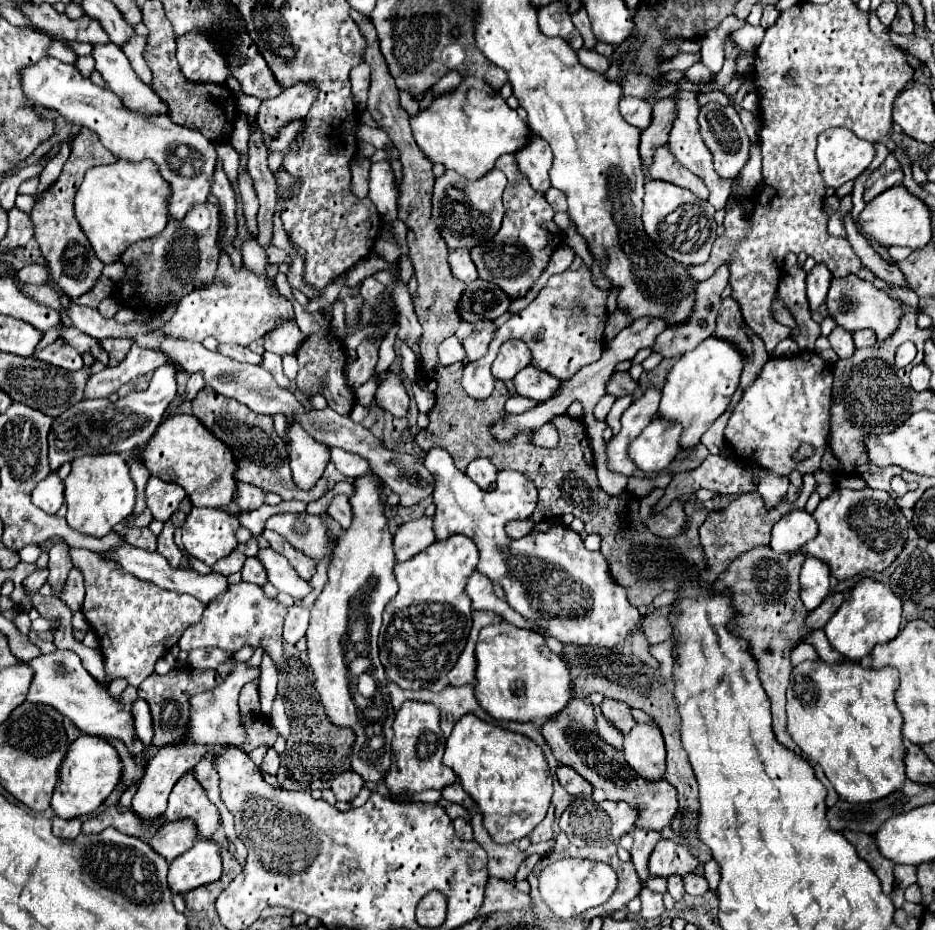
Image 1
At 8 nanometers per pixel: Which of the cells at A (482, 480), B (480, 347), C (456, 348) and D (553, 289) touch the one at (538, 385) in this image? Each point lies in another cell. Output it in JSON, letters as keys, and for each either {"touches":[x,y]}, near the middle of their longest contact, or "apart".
{"A":"apart","B":"apart","C":"apart","D":{"touches":[548,372]}}

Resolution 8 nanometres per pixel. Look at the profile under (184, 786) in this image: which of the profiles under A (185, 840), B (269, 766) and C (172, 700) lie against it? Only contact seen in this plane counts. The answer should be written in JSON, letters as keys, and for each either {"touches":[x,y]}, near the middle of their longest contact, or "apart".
{"A":{"touches":[190,818]},"B":"apart","C":"apart"}

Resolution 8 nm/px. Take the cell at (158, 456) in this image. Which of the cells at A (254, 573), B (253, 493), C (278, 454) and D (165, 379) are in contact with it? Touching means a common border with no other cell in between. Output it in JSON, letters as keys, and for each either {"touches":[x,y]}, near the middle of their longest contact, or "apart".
{"A":"apart","B":{"touches":[236,491]},"C":{"touches":[223,441]},"D":{"touches":[152,435]}}

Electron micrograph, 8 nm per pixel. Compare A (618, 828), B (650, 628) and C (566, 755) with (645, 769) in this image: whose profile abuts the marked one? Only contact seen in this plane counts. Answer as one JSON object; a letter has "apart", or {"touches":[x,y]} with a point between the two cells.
{"A":"apart","B":"apart","C":{"touches":[637,772]}}

